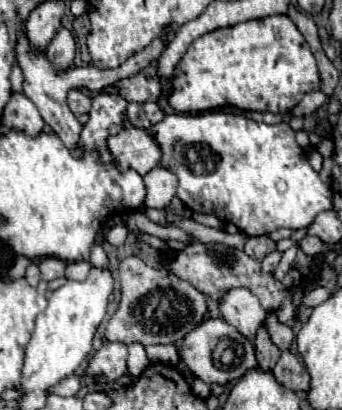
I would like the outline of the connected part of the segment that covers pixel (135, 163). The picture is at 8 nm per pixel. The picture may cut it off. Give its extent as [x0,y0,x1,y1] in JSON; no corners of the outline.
[107,128,161,176]

